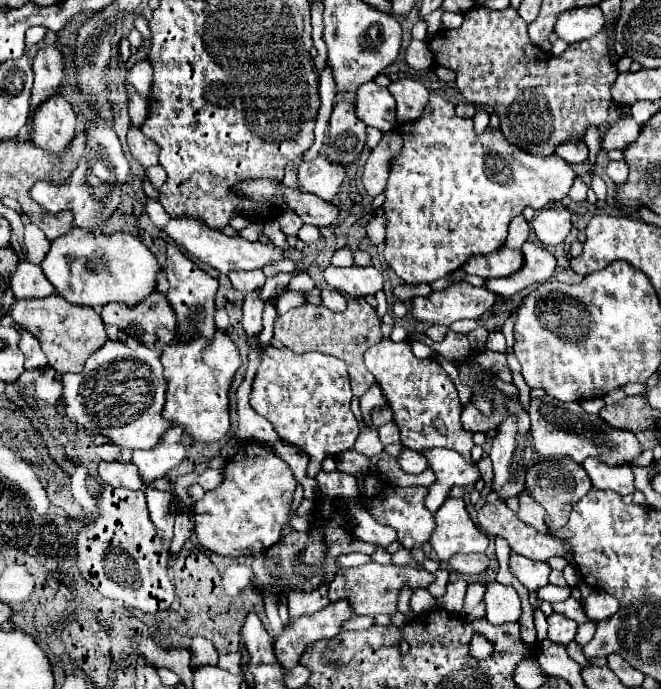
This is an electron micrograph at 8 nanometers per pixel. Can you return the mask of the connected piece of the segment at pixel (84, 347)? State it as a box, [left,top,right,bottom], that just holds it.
[10,296,108,374]

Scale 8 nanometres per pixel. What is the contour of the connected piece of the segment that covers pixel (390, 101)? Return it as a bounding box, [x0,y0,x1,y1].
[356,82,396,132]

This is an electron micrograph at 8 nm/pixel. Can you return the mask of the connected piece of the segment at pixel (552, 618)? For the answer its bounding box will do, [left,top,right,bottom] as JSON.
[548,612,576,644]

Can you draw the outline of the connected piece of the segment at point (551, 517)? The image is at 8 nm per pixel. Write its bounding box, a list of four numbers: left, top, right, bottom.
[526,458,592,530]

